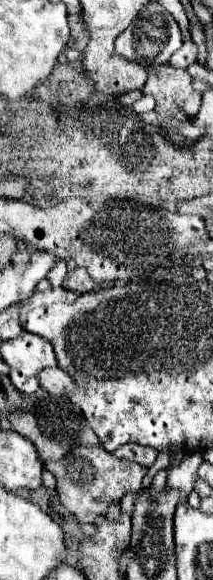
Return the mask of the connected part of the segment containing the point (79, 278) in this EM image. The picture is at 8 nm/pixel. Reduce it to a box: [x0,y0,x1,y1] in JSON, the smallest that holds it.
[63,268,99,294]

